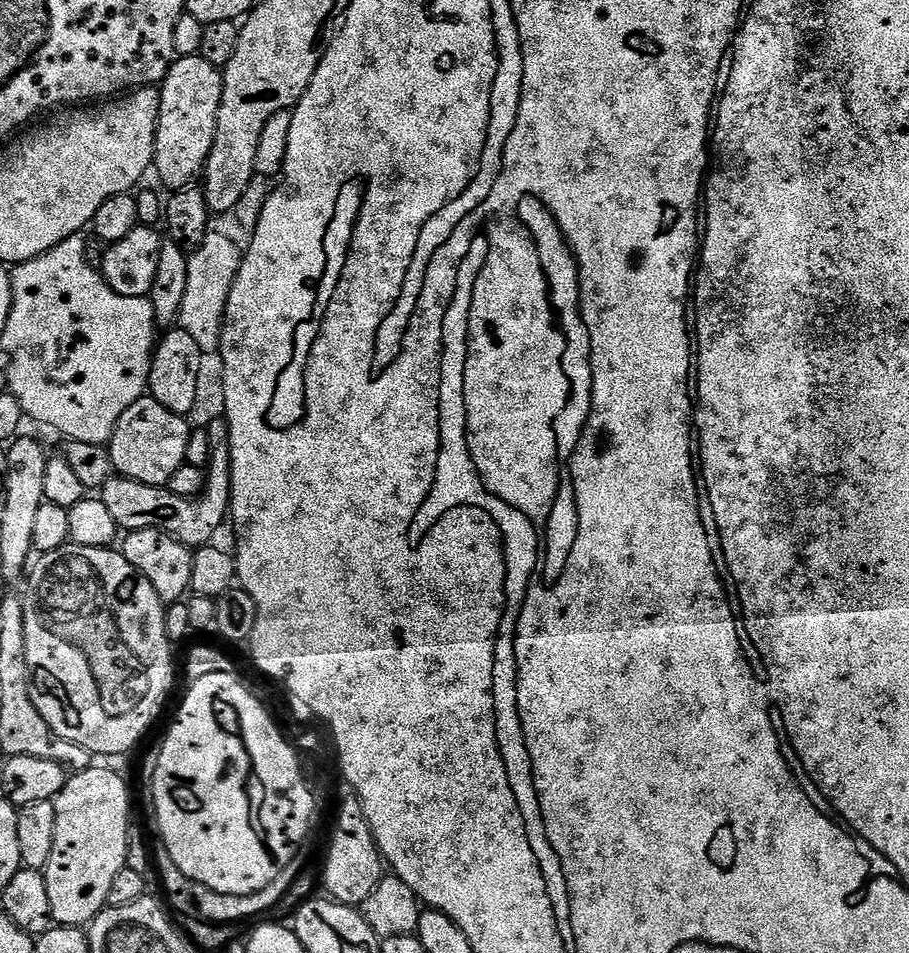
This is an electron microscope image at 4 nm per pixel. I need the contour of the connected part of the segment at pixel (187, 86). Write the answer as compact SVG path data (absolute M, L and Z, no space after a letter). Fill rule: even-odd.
M182 56L173 64L168 77L159 85L160 89L160 117L156 127L156 158L154 172L160 175L162 183L168 190L187 188L192 180L201 175L204 165L208 162L208 155L214 146L214 134L218 122L218 106L224 89L224 77L221 69L215 68L199 56Z

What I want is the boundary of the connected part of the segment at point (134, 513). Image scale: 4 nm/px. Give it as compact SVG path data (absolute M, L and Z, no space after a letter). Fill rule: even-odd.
M223 419L212 420L206 425L210 438L212 457L206 469L204 488L199 496L187 500L178 494L169 492L167 487L155 488L142 482L128 480L125 476L116 474L99 489L99 499L104 501L106 510L114 517L117 529L129 533L152 528L180 540L188 549L195 550L211 545L212 540L230 516L232 503L232 455L230 454L230 430Z

